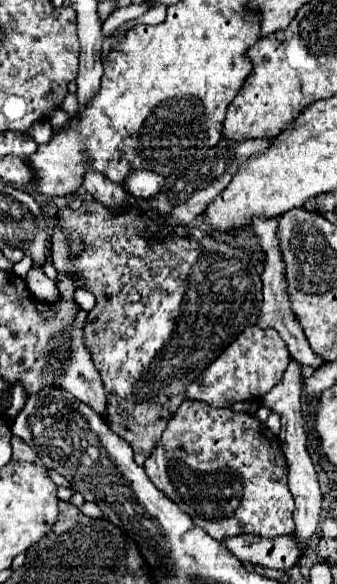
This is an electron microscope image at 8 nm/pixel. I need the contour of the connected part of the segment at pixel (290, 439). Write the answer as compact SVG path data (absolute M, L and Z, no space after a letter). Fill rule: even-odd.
M291 362L289 368L285 370L281 382L263 396L263 404L267 404L273 412L277 412L281 416L281 432L279 432L279 442L281 448L287 456L287 464L289 464L289 490L295 498L295 536L299 538L299 542L303 542L303 548L307 548L309 538L315 534L317 530L317 522L319 522L319 512L321 512L321 490L319 490L319 482L317 482L317 472L315 466L307 454L305 442L305 418L301 416L301 366Z

